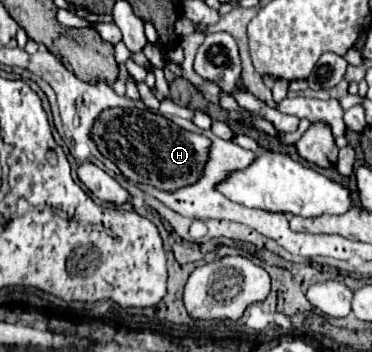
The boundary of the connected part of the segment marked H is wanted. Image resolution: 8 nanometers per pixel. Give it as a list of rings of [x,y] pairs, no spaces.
[[[110,107],[100,113],[90,133],[98,151],[116,163],[124,177],[136,183],[148,183],[164,191],[196,183],[206,163],[210,141],[204,135],[184,131],[166,117],[150,109],[122,109]]]

